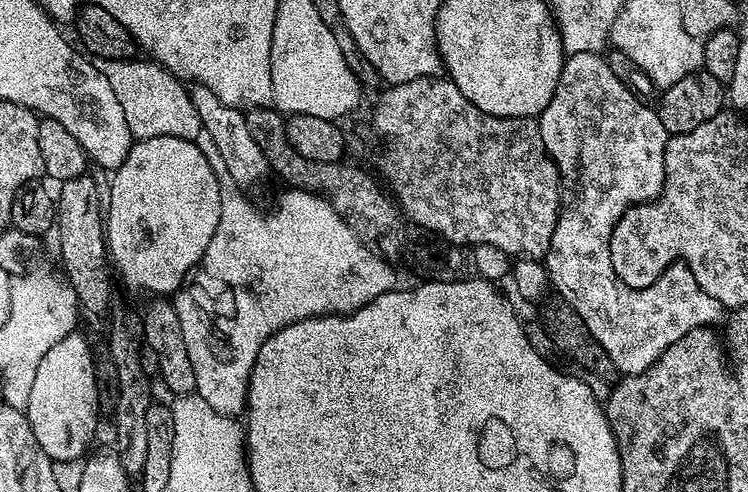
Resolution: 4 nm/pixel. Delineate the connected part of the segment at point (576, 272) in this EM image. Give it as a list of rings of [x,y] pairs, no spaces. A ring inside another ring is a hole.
[[[573,52],[564,61],[562,74],[558,78],[558,86],[554,90],[554,98],[550,98],[550,106],[546,106],[546,110],[538,117],[540,137],[544,143],[545,150],[552,157],[555,171],[558,173],[558,183],[561,187],[560,202],[562,205],[560,215],[557,216],[556,225],[552,231],[552,247],[548,249],[548,254],[543,257],[542,263],[548,270],[548,278],[554,292],[556,288],[555,295],[559,299],[565,300],[576,311],[578,318],[582,318],[582,322],[586,322],[586,330],[590,330],[590,334],[600,343],[602,350],[606,350],[606,354],[610,354],[617,373],[624,376],[633,376],[639,372],[646,371],[665,350],[670,346],[674,346],[674,342],[678,342],[683,336],[690,334],[696,328],[716,326],[716,323],[720,320],[720,315],[725,315],[726,312],[724,305],[719,304],[714,298],[710,298],[710,294],[706,294],[706,290],[702,290],[702,286],[698,286],[698,278],[694,278],[692,271],[683,262],[671,264],[668,267],[666,278],[654,281],[649,288],[631,288],[626,286],[626,282],[622,282],[616,273],[616,262],[612,258],[612,235],[622,218],[622,214],[626,214],[626,210],[637,202],[651,202],[657,199],[660,191],[664,189],[666,142],[669,134],[662,126],[659,111],[655,107],[648,107],[652,106],[649,106],[643,100],[639,100],[625,84],[618,82],[618,74],[614,74],[614,70],[610,70],[607,59],[601,53]]]

